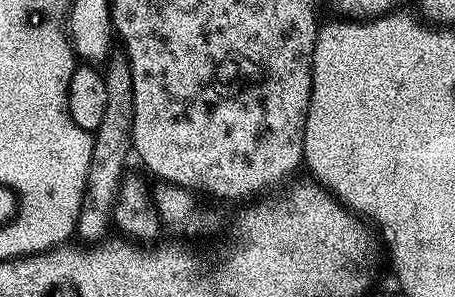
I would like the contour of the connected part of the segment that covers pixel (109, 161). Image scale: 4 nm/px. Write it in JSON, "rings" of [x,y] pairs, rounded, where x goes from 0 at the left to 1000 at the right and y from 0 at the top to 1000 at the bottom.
{"rings":[[[275,189],[255,192],[240,209],[242,226],[229,239],[237,293],[237,350],[229,370],[229,404],[222,407],[215,434],[204,438],[202,549],[193,549],[193,616],[185,643],[185,670],[176,684],[167,774],[169,808],[180,808],[174,811],[180,818],[193,818],[185,811],[224,818],[235,808],[233,781],[244,781],[251,751],[255,670],[264,657],[264,630],[279,593],[277,552],[284,549],[286,529],[290,542],[295,498],[290,253],[286,249],[286,215],[277,205]]]}

